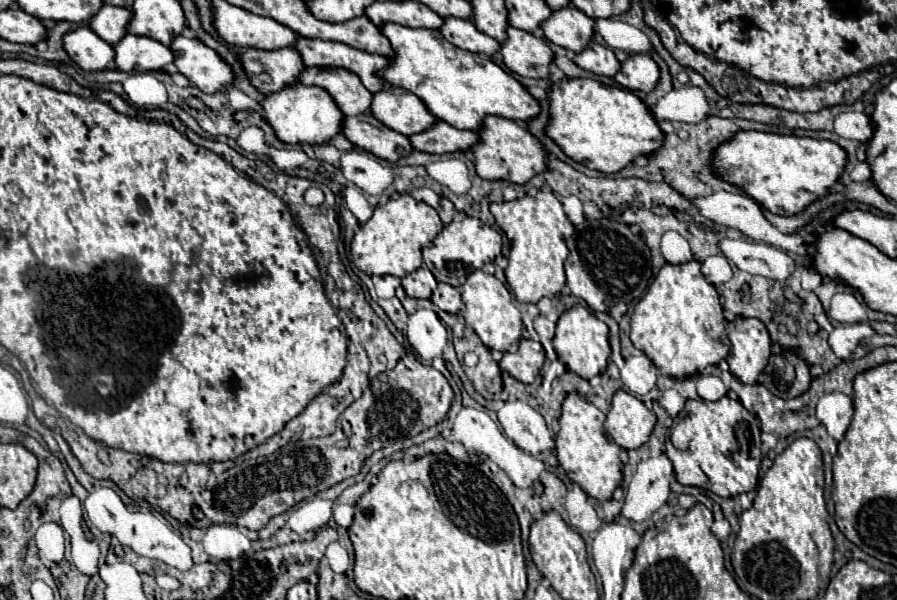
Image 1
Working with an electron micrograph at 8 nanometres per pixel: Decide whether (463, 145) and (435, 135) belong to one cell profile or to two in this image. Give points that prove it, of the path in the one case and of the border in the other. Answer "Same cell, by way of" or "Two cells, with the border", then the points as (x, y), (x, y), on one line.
Same cell, by way of (449, 140)

